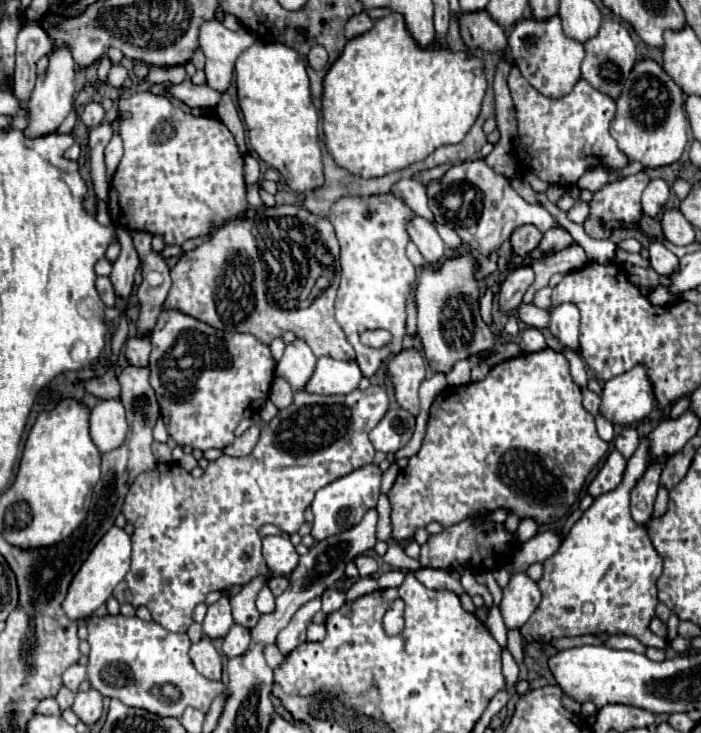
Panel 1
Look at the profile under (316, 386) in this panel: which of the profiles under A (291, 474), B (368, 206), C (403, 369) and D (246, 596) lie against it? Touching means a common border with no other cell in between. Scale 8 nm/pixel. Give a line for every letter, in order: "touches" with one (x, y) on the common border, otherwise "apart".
A: touches (329, 394)
B: touches (358, 367)
C: apart
D: apart

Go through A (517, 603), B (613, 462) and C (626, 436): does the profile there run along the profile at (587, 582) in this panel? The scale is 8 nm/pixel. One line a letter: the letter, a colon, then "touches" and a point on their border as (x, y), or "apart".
A: touches (537, 605)
B: touches (617, 485)
C: touches (635, 449)

